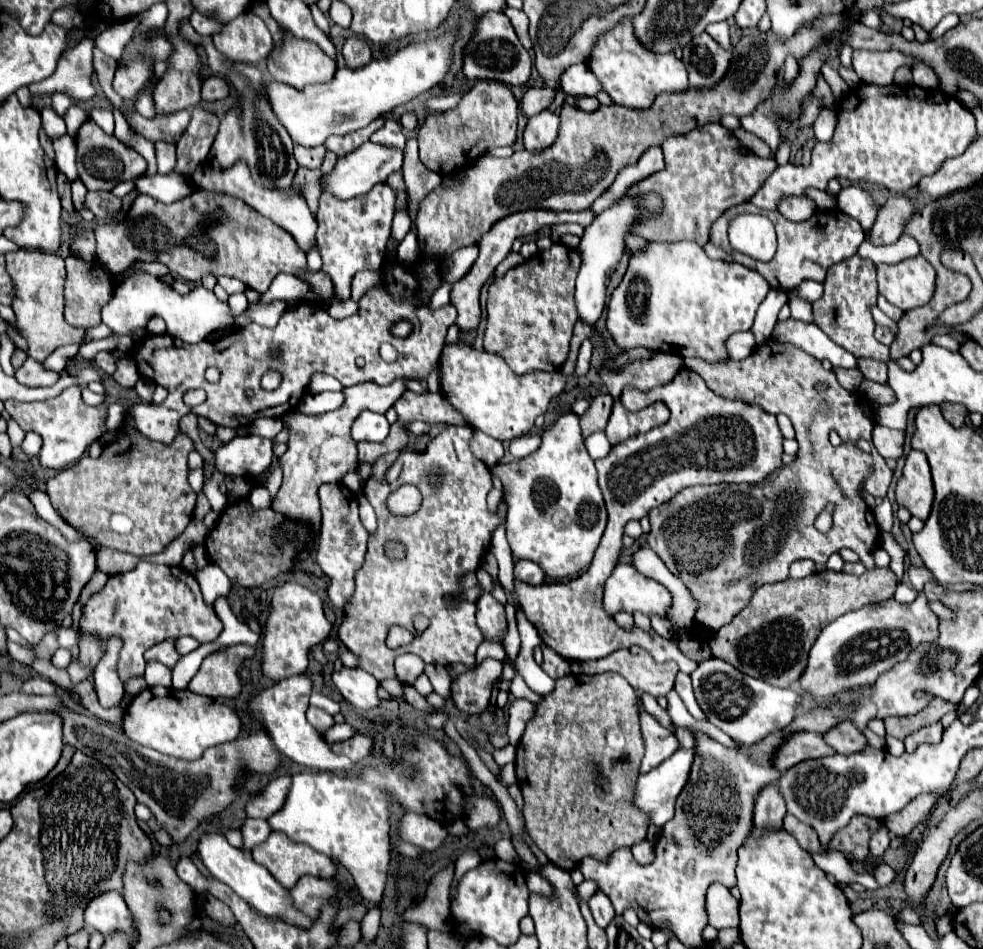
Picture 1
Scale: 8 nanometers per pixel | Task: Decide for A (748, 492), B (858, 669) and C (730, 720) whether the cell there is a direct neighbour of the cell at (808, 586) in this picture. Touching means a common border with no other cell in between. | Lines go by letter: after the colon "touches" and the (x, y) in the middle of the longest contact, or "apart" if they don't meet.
A: touches (747, 603)
B: touches (831, 622)
C: touches (745, 674)

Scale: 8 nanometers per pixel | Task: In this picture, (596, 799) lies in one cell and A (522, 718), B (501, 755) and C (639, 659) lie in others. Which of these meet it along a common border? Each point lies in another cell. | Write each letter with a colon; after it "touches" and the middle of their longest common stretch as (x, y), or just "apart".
A: touches (526, 725)
B: touches (515, 754)
C: touches (608, 672)

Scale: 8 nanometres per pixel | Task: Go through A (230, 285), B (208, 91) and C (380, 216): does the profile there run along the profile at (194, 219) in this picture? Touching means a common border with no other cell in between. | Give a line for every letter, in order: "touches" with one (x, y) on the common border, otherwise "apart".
A: touches (235, 278)
B: apart
C: touches (331, 280)

